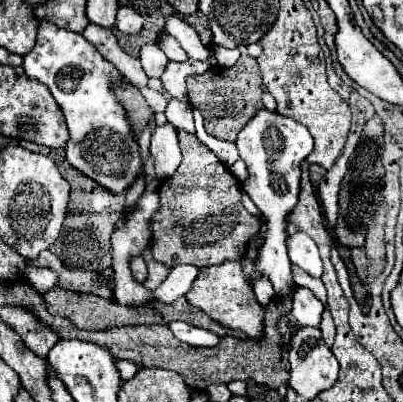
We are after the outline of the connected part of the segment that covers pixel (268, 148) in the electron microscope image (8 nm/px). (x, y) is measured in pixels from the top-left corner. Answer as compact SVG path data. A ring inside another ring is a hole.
M259 110L247 122L247 126L239 132L235 144L239 150L239 158L247 164L247 170L249 170L249 178L243 182L243 190L261 210L261 214L267 218L267 238L263 248L259 250L259 256L255 260L241 258L245 278L251 284L259 278L267 278L271 286L275 288L275 294L287 298L293 292L295 282L291 276L291 262L289 262L287 246L285 246L285 238L287 238L285 224L287 224L287 214L297 204L299 178L301 178L299 166L311 154L313 138L303 124L289 120L277 112Z

